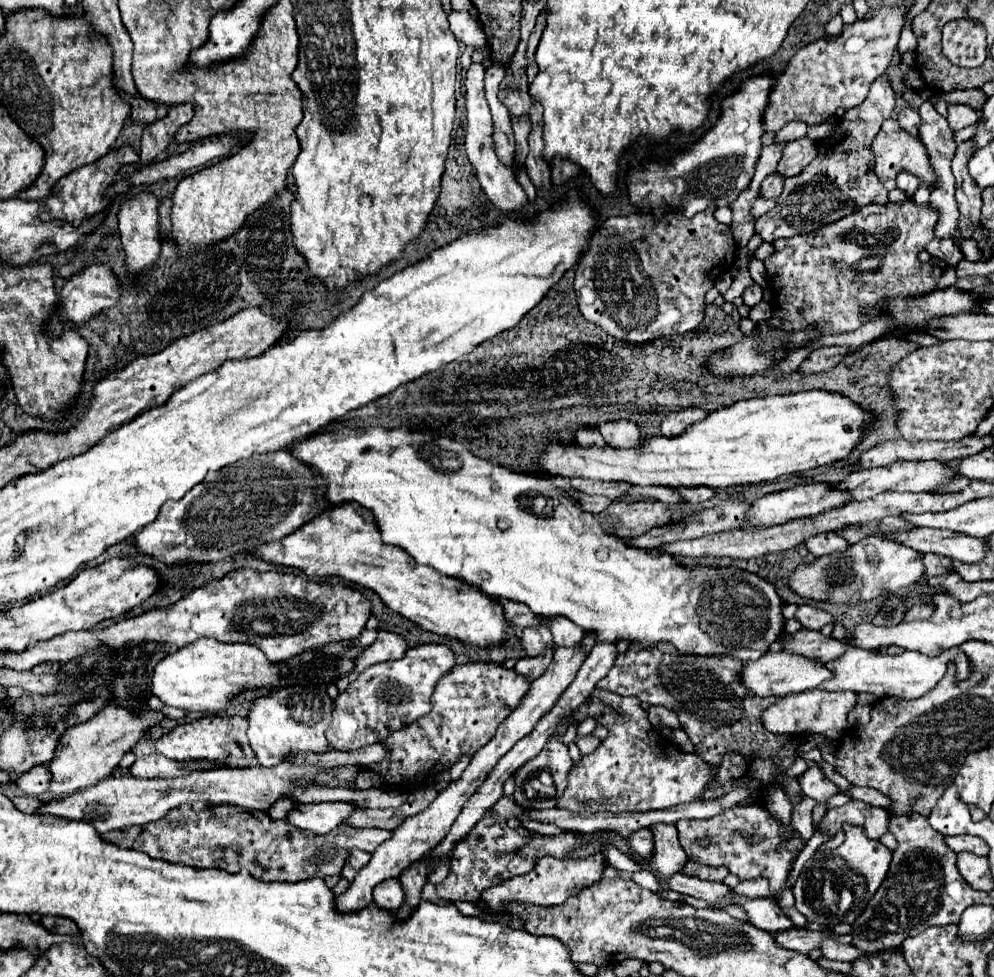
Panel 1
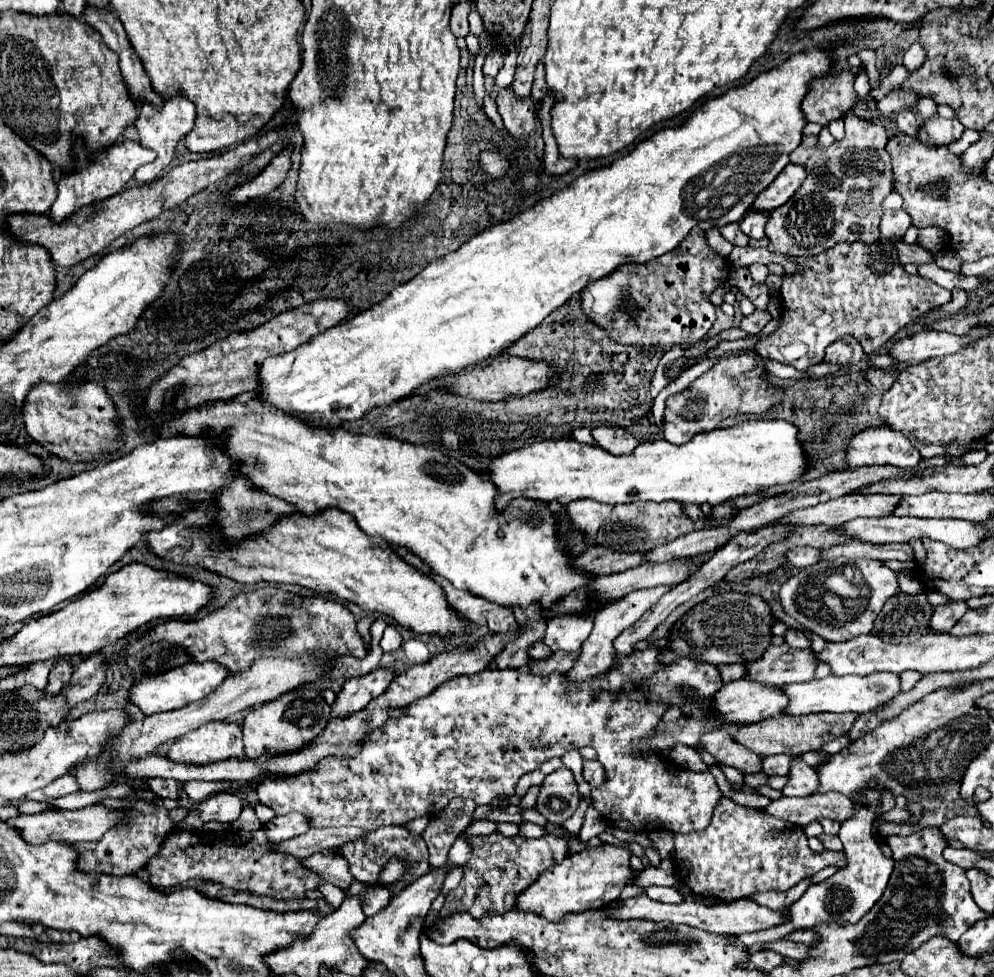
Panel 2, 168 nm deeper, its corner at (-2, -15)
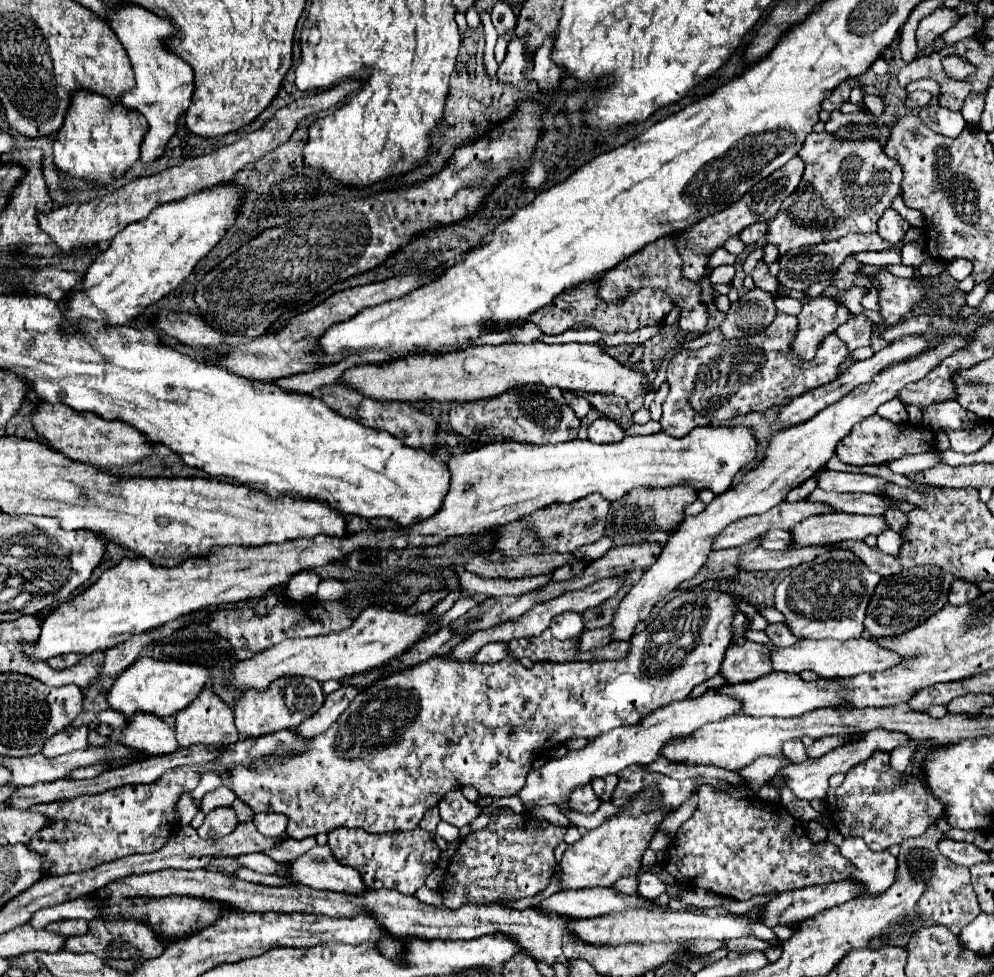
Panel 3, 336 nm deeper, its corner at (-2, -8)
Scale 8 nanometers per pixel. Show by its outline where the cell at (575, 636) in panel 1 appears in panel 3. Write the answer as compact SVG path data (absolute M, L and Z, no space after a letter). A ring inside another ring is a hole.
M563 612L551 620L549 626L553 638L557 640L569 640L569 638L579 638L585 630L583 614L579 612Z

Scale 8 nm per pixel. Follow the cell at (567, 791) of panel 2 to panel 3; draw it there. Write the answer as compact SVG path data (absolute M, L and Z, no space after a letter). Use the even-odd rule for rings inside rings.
M585 784L585 788L575 788L569 798L569 808L583 814L593 814L599 808L599 804L601 802L589 784Z

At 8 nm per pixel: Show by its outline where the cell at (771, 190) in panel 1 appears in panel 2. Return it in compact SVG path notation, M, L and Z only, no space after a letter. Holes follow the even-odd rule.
M745 215L745 219L737 221L739 229L751 237L751 239L763 239L765 237L765 219L767 215Z

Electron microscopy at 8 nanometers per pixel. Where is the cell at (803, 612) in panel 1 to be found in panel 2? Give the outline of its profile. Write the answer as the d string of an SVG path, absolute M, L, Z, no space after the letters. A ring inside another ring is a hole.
M787 629L787 633L785 633L783 639L793 649L809 649L811 647L811 641L801 631L795 631L795 629Z

